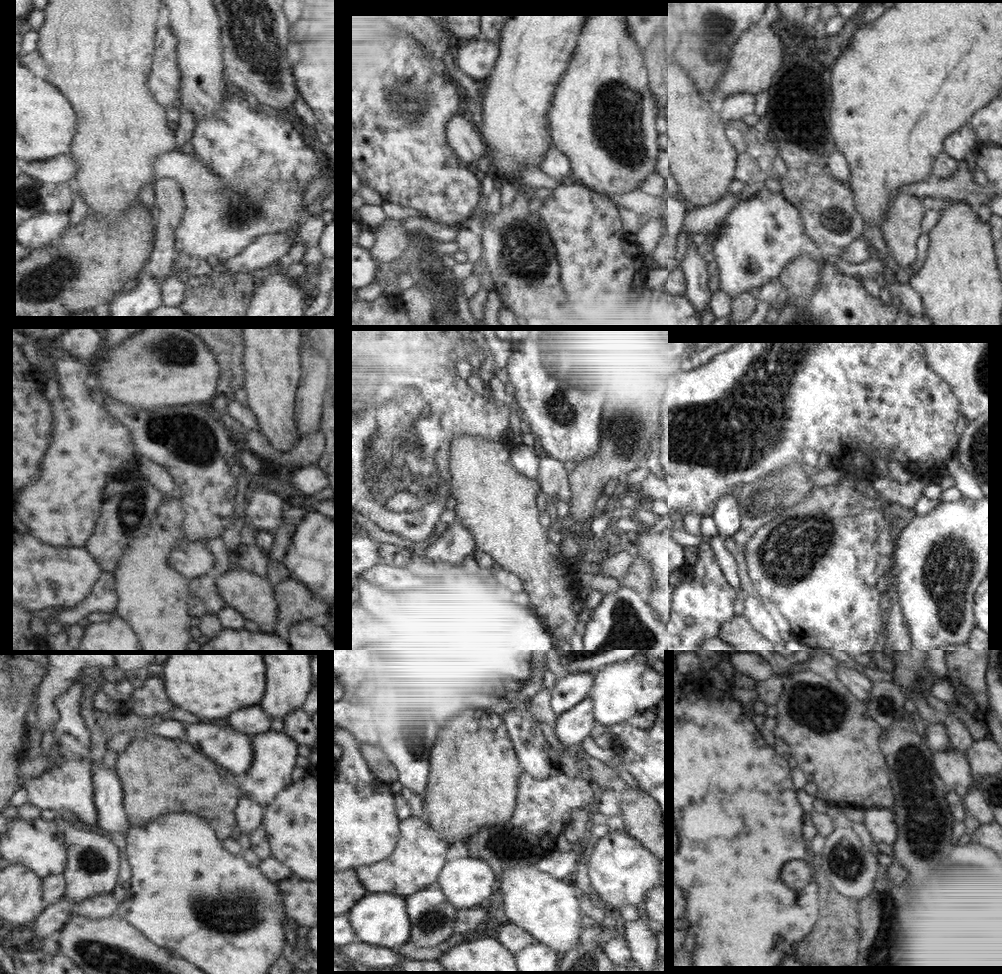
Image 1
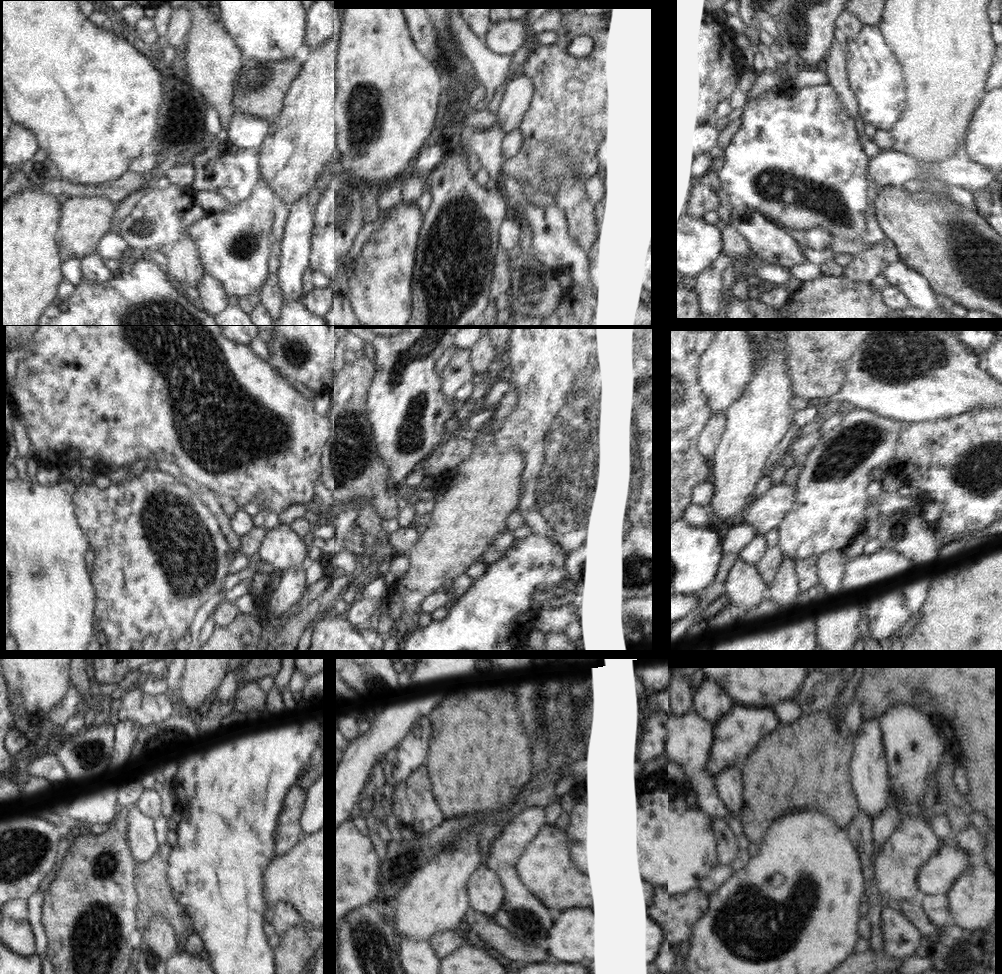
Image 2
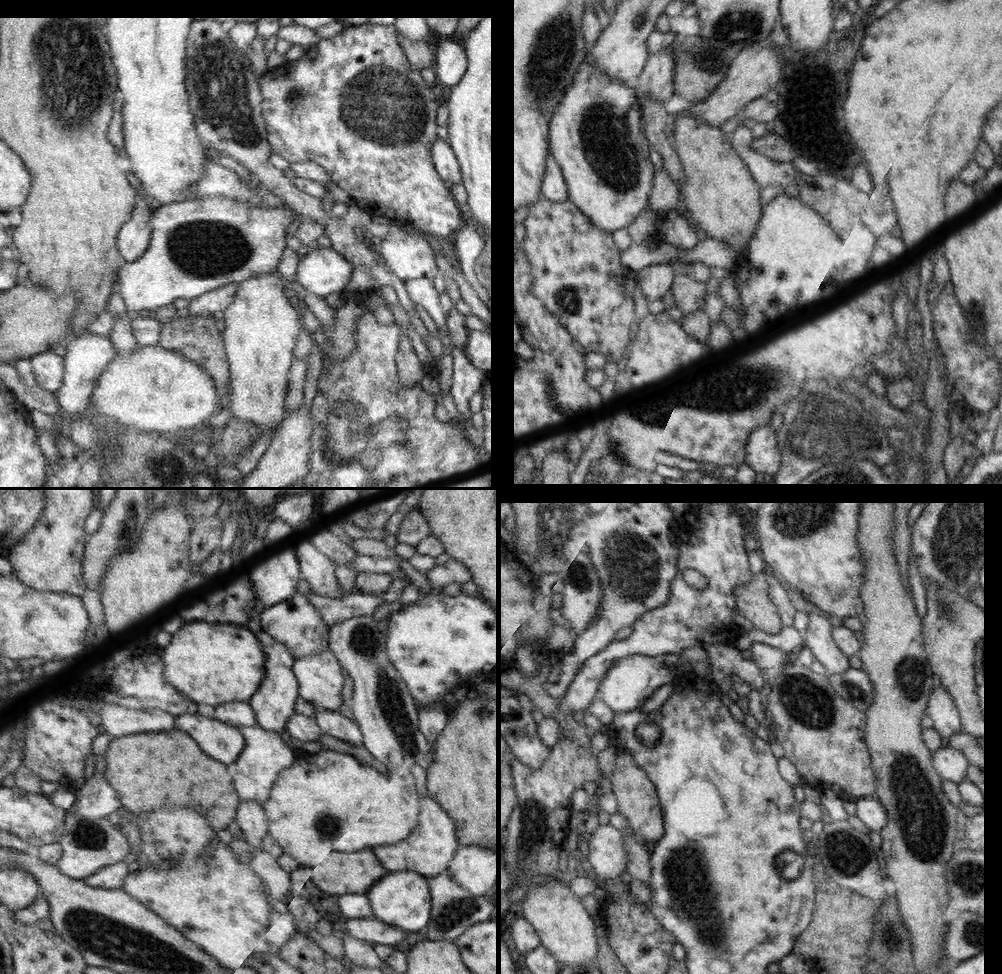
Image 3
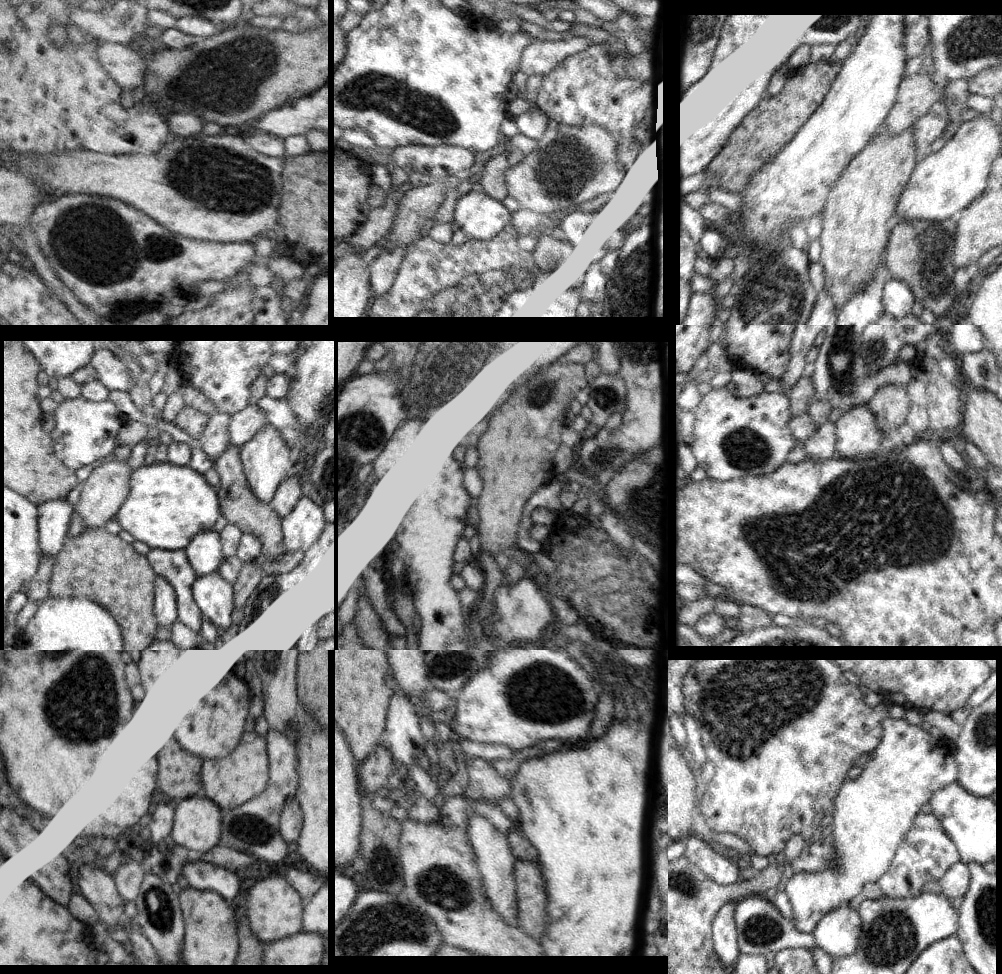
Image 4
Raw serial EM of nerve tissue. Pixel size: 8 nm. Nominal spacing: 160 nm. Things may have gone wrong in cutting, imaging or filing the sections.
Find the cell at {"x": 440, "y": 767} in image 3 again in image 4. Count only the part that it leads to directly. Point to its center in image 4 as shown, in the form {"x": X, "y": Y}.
{"x": 343, "y": 664}

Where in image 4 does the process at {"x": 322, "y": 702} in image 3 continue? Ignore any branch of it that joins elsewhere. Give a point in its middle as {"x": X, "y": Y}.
{"x": 303, "y": 528}

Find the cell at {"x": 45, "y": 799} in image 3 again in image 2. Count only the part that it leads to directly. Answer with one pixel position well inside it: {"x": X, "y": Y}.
{"x": 935, "y": 878}

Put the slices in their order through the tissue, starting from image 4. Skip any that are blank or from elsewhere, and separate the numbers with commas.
4, 2, 1, 3

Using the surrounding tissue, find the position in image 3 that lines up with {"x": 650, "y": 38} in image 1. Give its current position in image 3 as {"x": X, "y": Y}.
{"x": 640, "y": 50}

